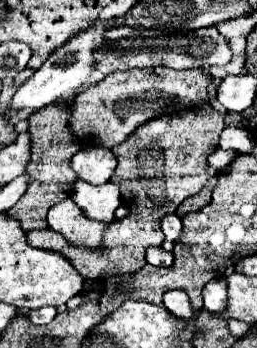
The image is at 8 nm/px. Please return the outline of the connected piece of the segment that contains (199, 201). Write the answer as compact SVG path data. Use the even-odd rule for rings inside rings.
M223 169L221 173L217 173L215 177L211 177L211 179L207 181L207 185L201 189L201 193L195 193L193 197L187 197L187 199L179 205L177 215L179 215L179 217L183 217L183 215L187 215L189 211L197 211L197 209L205 207L205 203L209 203L209 201L211 201L211 191L213 191L213 187L217 185L219 177L223 177L225 173L227 173L227 169Z

